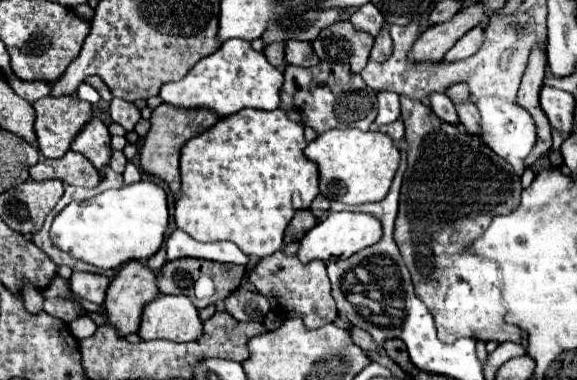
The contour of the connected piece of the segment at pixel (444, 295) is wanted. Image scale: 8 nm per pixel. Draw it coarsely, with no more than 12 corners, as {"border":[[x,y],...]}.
{"border":[[400,96],[396,244],[438,338],[520,342],[470,252],[520,204],[480,138]]}

